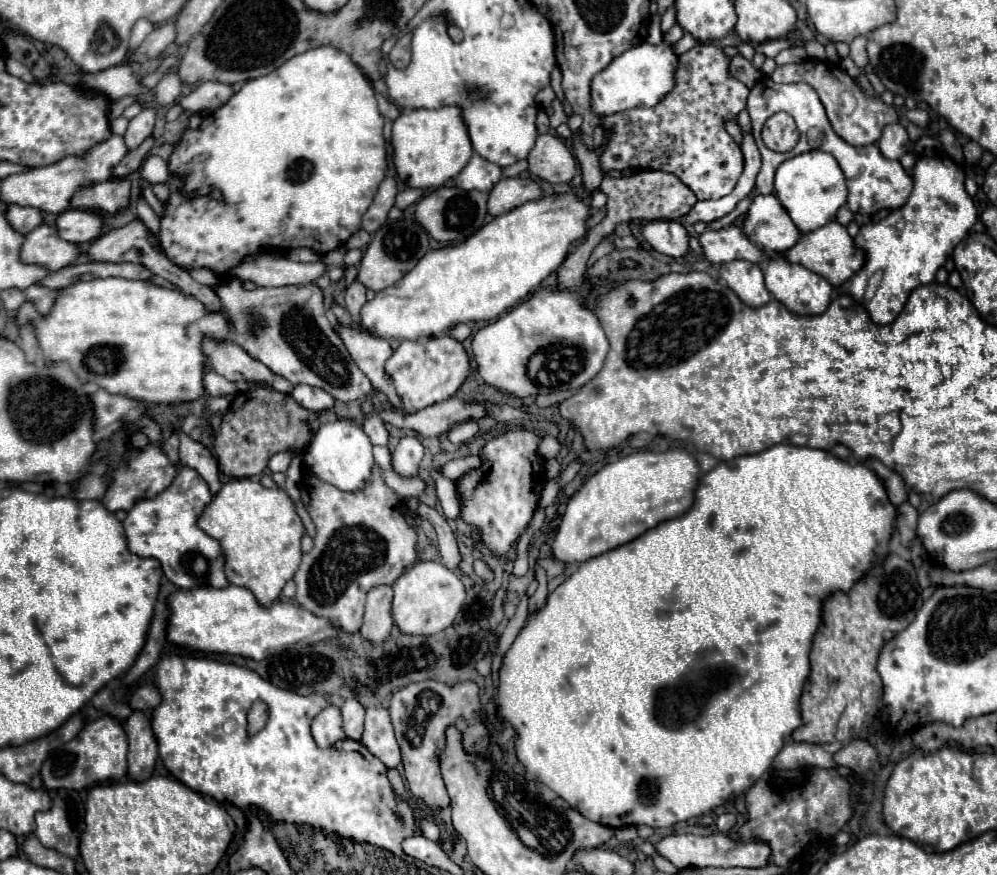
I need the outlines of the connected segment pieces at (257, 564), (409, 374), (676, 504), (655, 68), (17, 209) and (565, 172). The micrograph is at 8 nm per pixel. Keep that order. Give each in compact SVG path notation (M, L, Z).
M231 479L219 489L219 493L203 509L197 525L207 535L211 535L213 539L219 541L223 555L225 555L227 581L231 585L247 587L255 595L255 599L261 607L269 607L271 603L275 603L279 599L283 585L289 579L293 579L293 575L301 563L301 535L305 533L305 527L303 527L299 515L295 513L293 501L279 487L265 489L255 479Z
M449 335L421 339L421 341L401 341L393 351L391 359L385 363L387 377L393 381L397 395L401 397L407 413L415 413L431 403L439 403L451 397L469 375L469 357L463 345Z
M683 449L665 453L639 451L605 465L569 499L551 543L553 557L563 563L585 563L623 543L631 543L631 539L657 527L663 519L683 515L693 505L697 477L699 467L693 455Z
M641 43L609 63L599 75L591 81L591 109L599 117L615 115L633 107L651 107L659 103L665 93L673 87L673 71L677 67L677 55L673 47Z
M9 205L5 211L5 217L11 223L11 227L21 235L27 235L29 231L33 231L35 227L39 227L43 223L39 209L21 207L21 205Z
M551 133L537 137L527 161L529 173L549 183L567 183L575 175L575 157L567 145Z

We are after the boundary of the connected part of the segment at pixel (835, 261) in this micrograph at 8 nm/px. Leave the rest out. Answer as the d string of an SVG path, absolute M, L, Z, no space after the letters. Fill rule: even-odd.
M837 221L827 223L827 225L823 225L823 227L819 227L811 233L801 235L801 239L791 249L787 249L783 253L769 253L769 259L775 259L775 257L785 257L791 263L805 265L807 269L811 269L811 271L823 275L825 279L829 279L829 283L833 283L833 287L839 287L843 281L853 277L863 265L863 251L859 251L853 245L853 237Z

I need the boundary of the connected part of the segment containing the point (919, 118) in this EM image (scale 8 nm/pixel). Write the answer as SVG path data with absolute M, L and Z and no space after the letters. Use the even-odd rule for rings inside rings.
M923 109L907 111L907 117L909 117L909 121L913 121L915 125L919 125L919 127L923 127L923 129L929 125L929 115L927 115L927 111L923 111Z

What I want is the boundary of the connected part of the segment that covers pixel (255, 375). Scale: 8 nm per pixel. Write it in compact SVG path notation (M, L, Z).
M205 337L201 343L205 363L209 369L217 371L229 381L265 381L267 387L289 393L293 385L287 379L281 379L269 371L263 363L255 361L243 347L239 347L231 339L215 339L215 337Z

